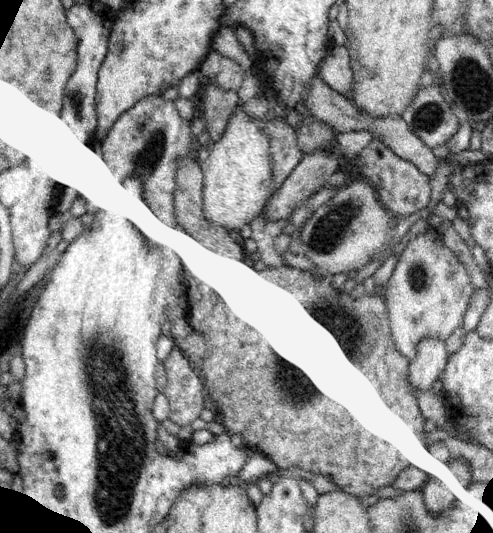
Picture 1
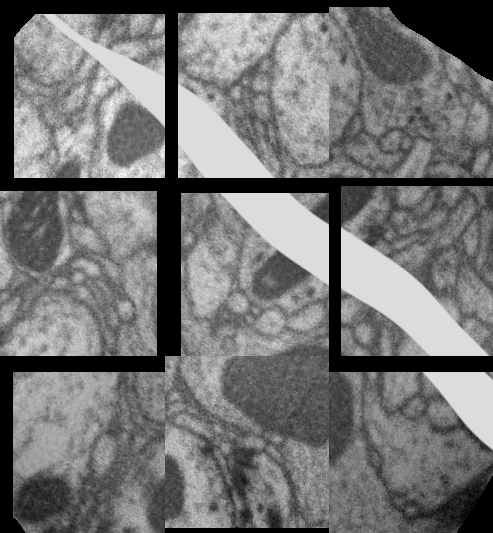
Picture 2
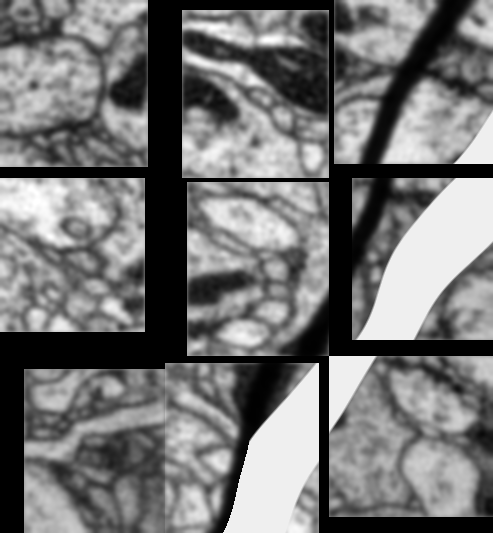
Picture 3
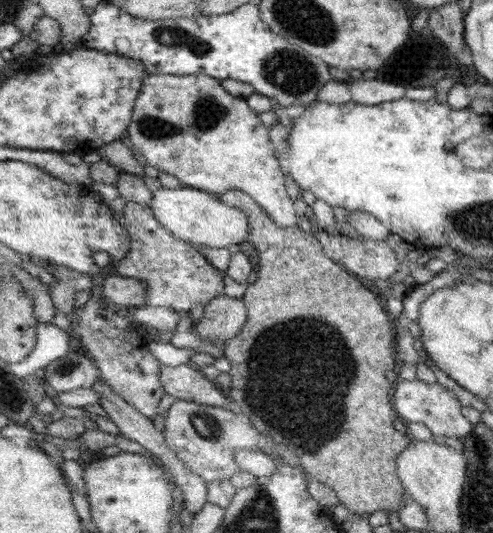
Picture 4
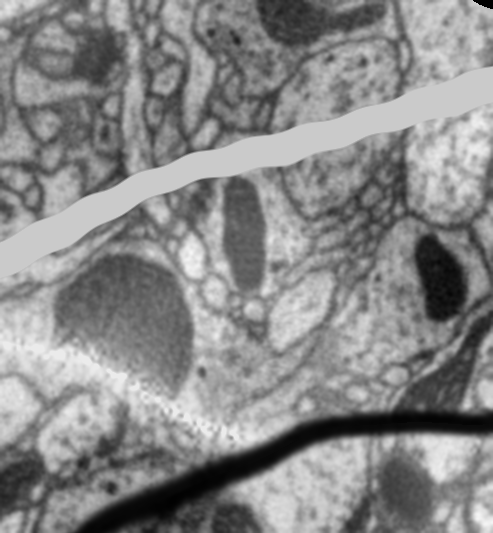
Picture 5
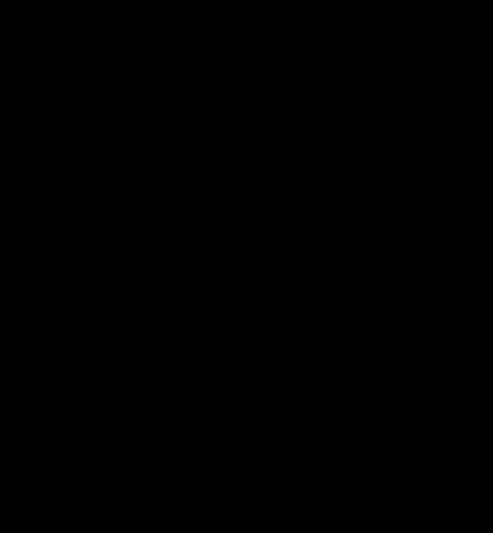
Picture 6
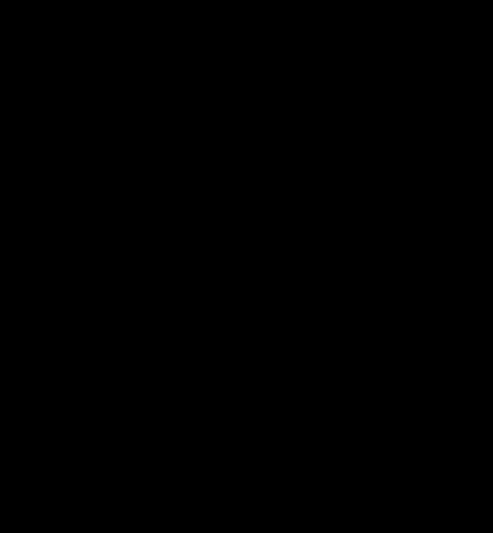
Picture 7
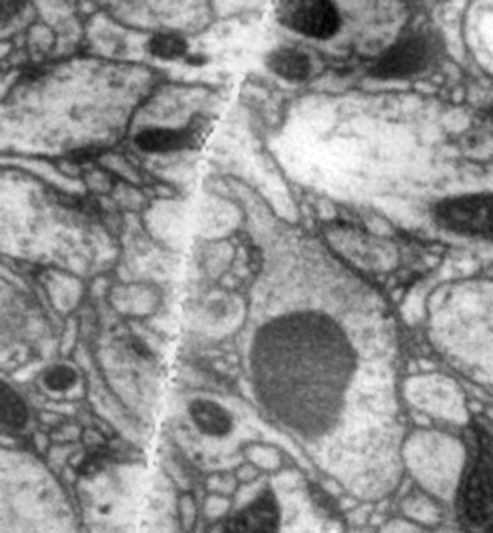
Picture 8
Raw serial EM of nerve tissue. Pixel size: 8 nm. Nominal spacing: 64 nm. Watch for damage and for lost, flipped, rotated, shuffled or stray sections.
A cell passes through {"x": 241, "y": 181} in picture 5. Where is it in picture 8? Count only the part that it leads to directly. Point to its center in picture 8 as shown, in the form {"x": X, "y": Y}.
{"x": 142, "y": 262}

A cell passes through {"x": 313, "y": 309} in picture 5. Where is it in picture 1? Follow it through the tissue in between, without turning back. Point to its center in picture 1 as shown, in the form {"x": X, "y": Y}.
{"x": 236, "y": 186}

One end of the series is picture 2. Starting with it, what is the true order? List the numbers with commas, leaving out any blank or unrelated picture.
2, 5, 3, 4, 8, 1

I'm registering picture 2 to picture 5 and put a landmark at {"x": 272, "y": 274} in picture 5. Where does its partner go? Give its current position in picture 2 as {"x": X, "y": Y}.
{"x": 255, "y": 263}

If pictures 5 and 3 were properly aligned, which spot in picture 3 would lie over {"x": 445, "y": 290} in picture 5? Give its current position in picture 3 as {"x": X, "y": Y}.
{"x": 187, "y": 88}

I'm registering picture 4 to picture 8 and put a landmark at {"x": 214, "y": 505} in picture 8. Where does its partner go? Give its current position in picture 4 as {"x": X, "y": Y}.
{"x": 212, "y": 514}

